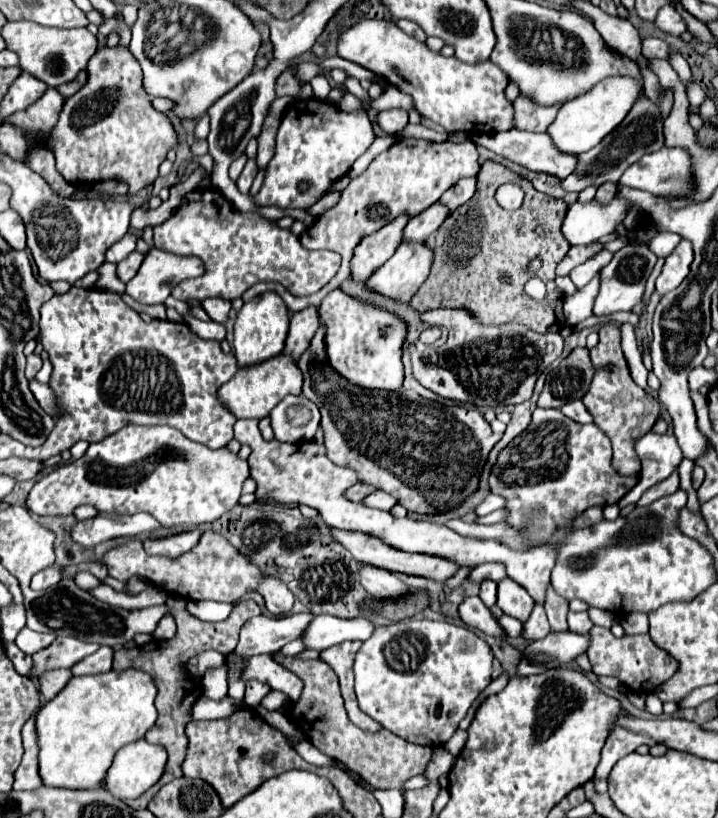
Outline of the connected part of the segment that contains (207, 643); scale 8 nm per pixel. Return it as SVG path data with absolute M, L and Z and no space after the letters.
M169 595L165 605L169 607L169 611L173 611L175 621L177 621L177 635L169 641L151 641L143 647L133 647L133 649L119 649L115 651L115 659L113 659L113 671L125 671L125 669L137 669L143 671L147 675L153 677L153 683L157 687L157 697L155 697L155 707L159 711L159 719L157 723L149 729L149 733L145 735L145 739L149 743L159 743L161 747L165 747L169 759L165 765L165 775L161 777L161 783L169 783L175 777L181 777L181 763L185 759L185 747L187 747L187 737L185 737L185 725L189 723L189 709L193 707L193 701L197 701L197 697L203 693L203 687L191 679L187 679L181 671L179 671L179 663L189 661L191 657L207 651L207 649L217 649L219 653L229 653L235 649L237 639L239 639L239 629L241 625L249 619L259 615L259 605L253 599L245 599L245 601L237 601L233 605L231 615L225 621L219 623L207 623L201 621L197 617L193 617L187 611L187 603L181 597Z

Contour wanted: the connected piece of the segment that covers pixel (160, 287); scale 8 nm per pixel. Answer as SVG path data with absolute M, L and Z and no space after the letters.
M151 249L137 275L127 283L125 293L141 305L165 303L179 281L199 277L201 273L203 265L197 257L177 257L173 253L163 253L161 249Z

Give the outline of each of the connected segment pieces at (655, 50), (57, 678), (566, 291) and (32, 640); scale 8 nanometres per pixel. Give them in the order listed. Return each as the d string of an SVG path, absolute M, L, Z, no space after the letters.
M649 37L643 41L643 57L649 61L649 59L655 59L655 57L661 57L661 59L667 59L667 53L669 53L669 45L661 39L655 39L655 37Z
M55 669L55 671L45 673L45 677L39 679L41 693L43 693L45 701L51 701L69 683L71 677L73 677L73 673L69 669Z
M557 276L555 279L557 288L562 292L564 297L573 295L577 289L574 283L571 281L569 276L560 277Z
M23 627L15 639L15 645L27 653L27 655L33 655L37 649L43 649L45 645L53 643L55 637L47 635L47 633L37 633L37 631L31 631L29 627Z

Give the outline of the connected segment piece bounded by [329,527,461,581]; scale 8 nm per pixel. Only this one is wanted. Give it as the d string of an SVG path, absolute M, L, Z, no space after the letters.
M329 527L329 533L333 535L335 541L339 541L357 561L361 563L367 563L367 565L377 565L377 567L383 567L383 569L389 569L393 573L411 573L411 575L423 575L423 577L429 577L429 579L435 579L435 581L447 581L449 577L453 577L461 565L445 559L445 557L437 557L437 555L429 555L429 553L407 553L407 551L401 551L397 547L389 547L387 543L383 543L379 537L373 537L373 535L367 535L363 531L345 531L345 529L335 529L335 527Z

